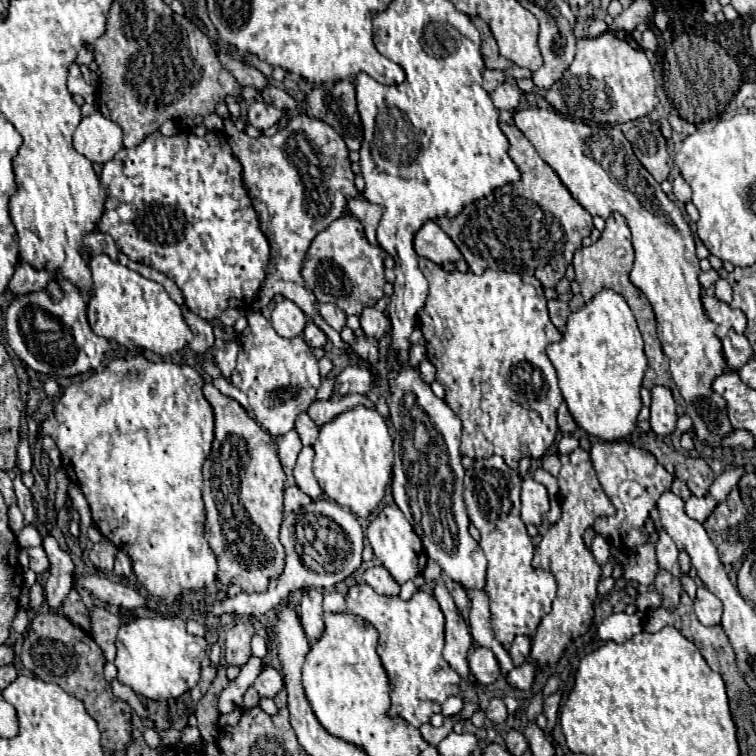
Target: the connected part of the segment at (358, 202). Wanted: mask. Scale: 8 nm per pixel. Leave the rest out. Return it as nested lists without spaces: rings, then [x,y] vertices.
[[[360,195],[348,201],[346,213],[356,215],[362,223],[364,223],[364,233],[368,237],[370,243],[378,243],[376,241],[376,227],[380,223],[380,215],[382,215],[382,207],[380,205],[370,205],[368,201],[364,201]]]

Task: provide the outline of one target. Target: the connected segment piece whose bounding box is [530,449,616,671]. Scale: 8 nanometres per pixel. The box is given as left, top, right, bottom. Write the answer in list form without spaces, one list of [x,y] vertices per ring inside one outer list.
[[[576,449],[568,455],[560,455],[562,469],[558,473],[560,485],[560,503],[562,503],[562,519],[554,523],[544,535],[540,545],[534,551],[532,565],[544,569],[554,575],[558,581],[558,595],[552,603],[552,611],[542,619],[536,635],[532,637],[532,653],[530,663],[536,665],[538,671],[544,667],[556,665],[568,645],[580,635],[584,635],[594,617],[594,599],[596,599],[596,585],[600,581],[602,569],[592,557],[590,549],[584,545],[584,531],[596,521],[596,517],[614,515],[616,509],[612,507],[610,499],[604,495],[596,471],[590,463],[590,455],[584,449]]]

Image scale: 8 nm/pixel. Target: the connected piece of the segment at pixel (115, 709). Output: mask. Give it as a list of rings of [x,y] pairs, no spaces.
[[[38,613],[30,623],[28,633],[30,635],[26,635],[22,647],[24,667],[30,669],[42,681],[60,685],[66,693],[84,703],[88,715],[98,723],[104,749],[126,749],[126,745],[132,739],[132,709],[128,703],[124,703],[112,693],[110,683],[102,677],[104,655],[100,647],[94,643],[94,639],[80,627],[72,625],[60,613]]]

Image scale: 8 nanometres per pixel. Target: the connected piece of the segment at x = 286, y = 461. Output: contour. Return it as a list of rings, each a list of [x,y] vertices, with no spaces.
[[[294,429],[288,431],[286,435],[278,437],[278,457],[280,457],[280,463],[284,467],[294,469],[300,449],[302,449],[302,443],[300,443],[300,437],[298,437],[298,433]]]

